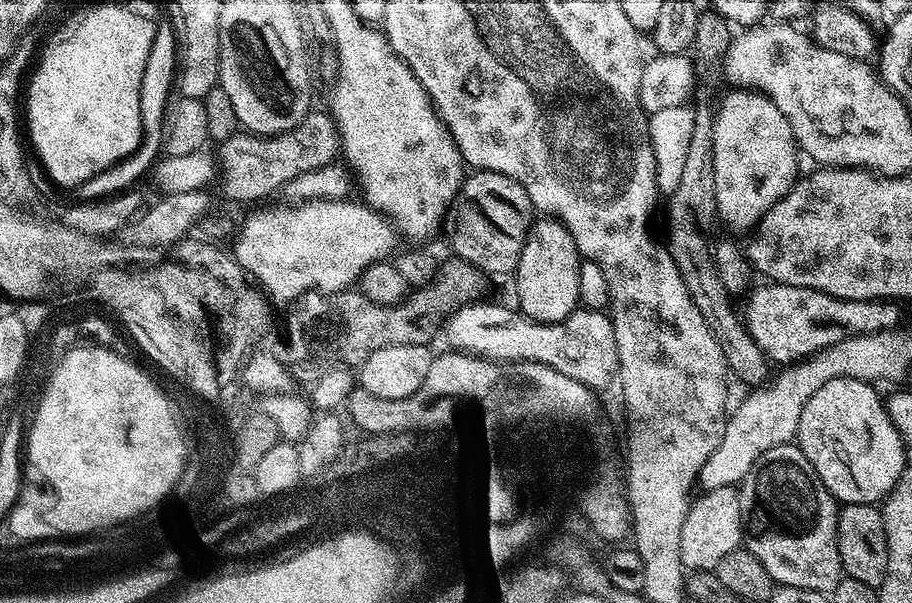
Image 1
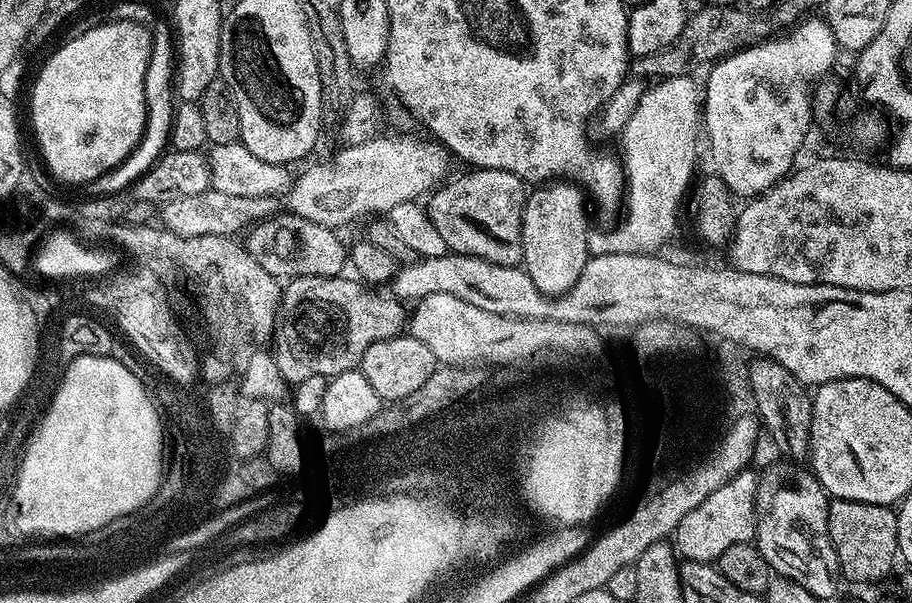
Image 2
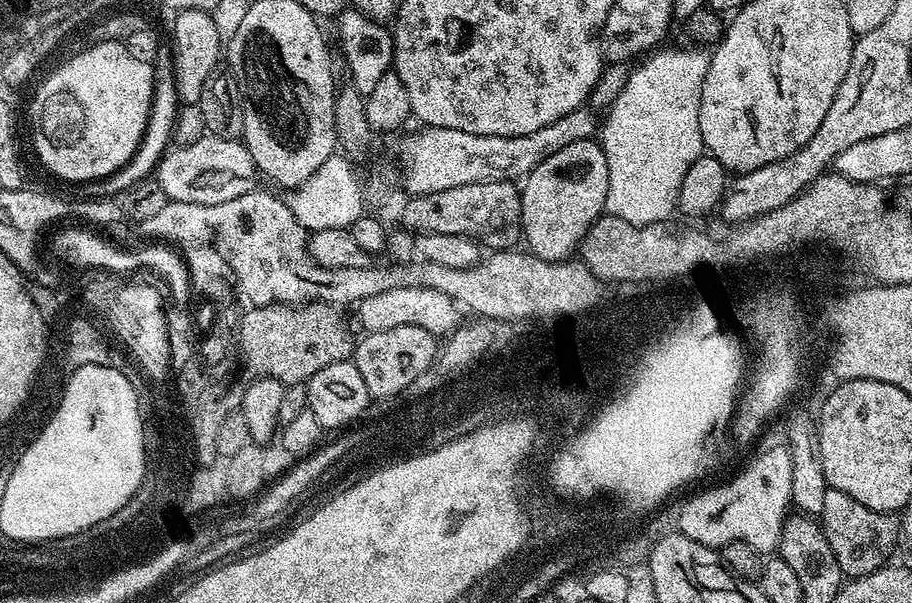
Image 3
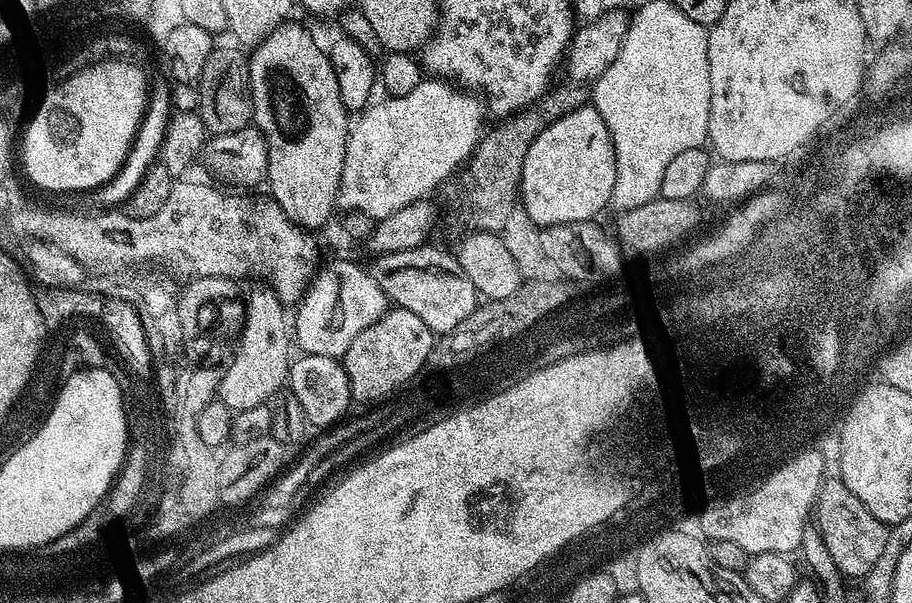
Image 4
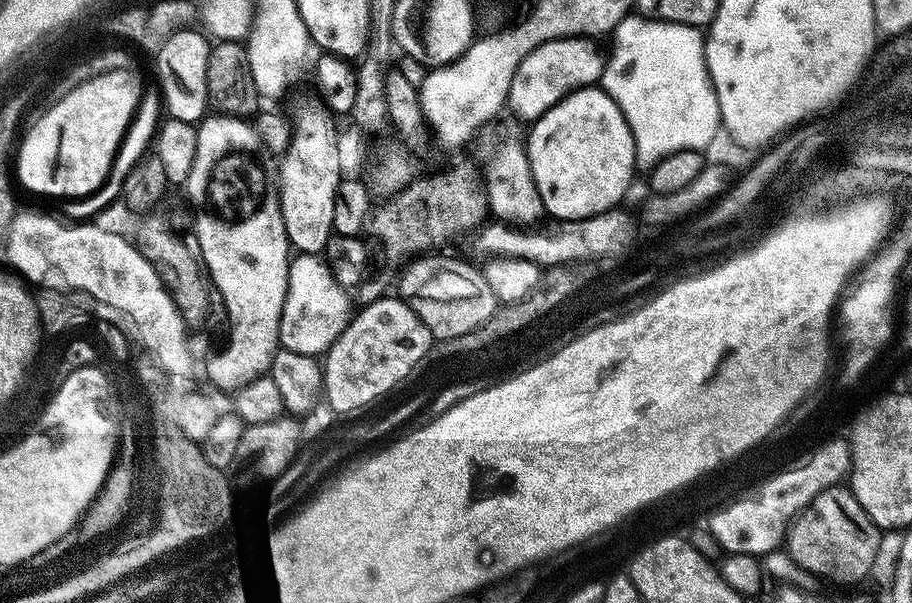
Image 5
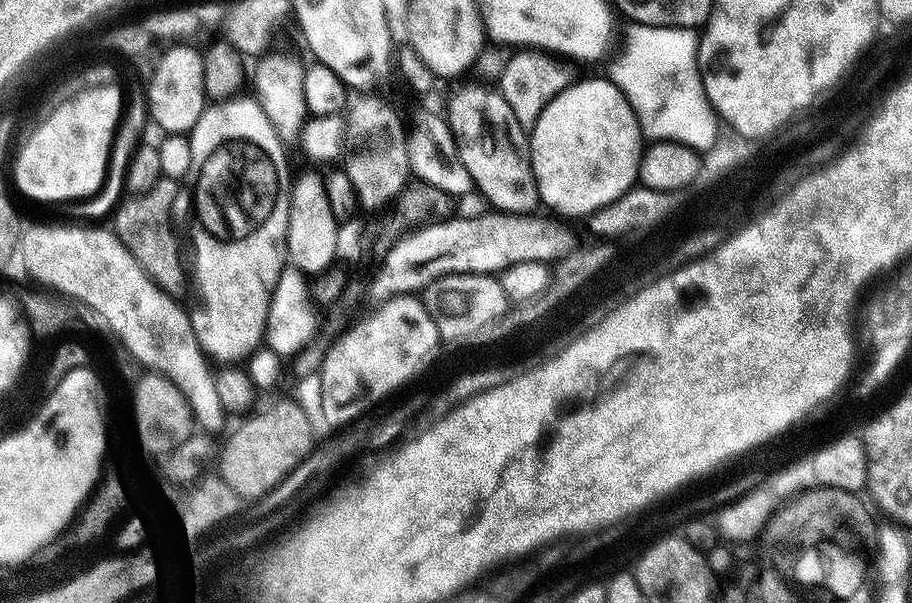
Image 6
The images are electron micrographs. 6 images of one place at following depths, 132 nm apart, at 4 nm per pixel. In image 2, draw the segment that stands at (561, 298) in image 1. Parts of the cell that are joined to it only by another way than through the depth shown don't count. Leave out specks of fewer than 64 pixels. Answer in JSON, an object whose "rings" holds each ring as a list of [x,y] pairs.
{"rings":[[[545,182],[535,189],[536,192],[524,202],[524,221],[522,222],[522,246],[524,247],[524,271],[530,274],[534,286],[543,296],[560,296],[569,292],[578,282],[578,274],[590,258],[588,252],[588,212],[584,209],[586,193],[581,185],[575,182]]]}

